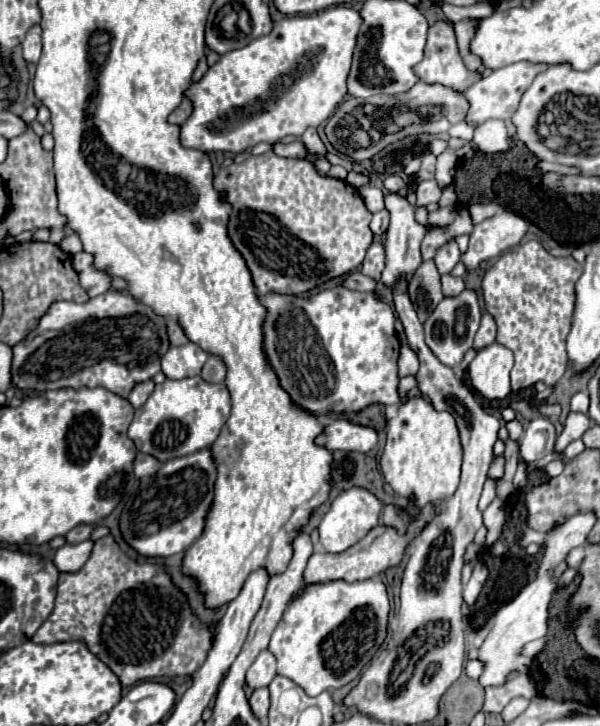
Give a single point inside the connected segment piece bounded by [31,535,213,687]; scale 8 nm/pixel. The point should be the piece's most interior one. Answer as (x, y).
(132, 617)

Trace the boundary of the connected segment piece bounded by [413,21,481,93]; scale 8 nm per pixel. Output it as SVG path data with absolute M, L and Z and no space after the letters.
M435 21L429 27L425 59L417 63L413 71L417 71L417 77L423 83L439 83L457 93L465 93L473 83L477 83L477 79L481 79L481 73L465 67L453 23L449 21Z

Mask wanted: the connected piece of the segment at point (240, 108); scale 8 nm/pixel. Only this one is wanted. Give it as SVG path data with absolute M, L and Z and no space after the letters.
M329 7L317 15L283 17L275 23L273 31L255 39L243 49L225 53L205 73L205 77L193 83L185 95L193 101L191 117L181 125L181 145L211 151L241 153L257 143L277 143L287 135L301 137L307 127L319 127L327 121L339 101L347 95L347 75L351 69L351 57L361 27L359 11L351 7Z

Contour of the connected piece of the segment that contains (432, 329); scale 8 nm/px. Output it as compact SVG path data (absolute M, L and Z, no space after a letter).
M465 289L459 297L445 297L437 309L425 321L425 343L433 351L433 355L447 367L461 363L463 355L473 347L473 337L479 329L481 309L477 303L477 295Z

